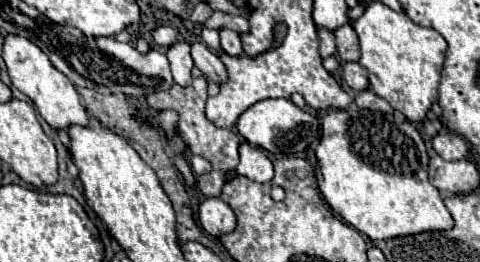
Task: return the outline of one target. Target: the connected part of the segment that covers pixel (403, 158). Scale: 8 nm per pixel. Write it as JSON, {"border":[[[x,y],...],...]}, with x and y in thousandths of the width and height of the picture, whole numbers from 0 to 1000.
{"border":[[[708,416],[671,454],[671,523],[658,569],[667,691],[663,721],[692,805],[725,859],[767,897],[775,920],[808,920],[833,897],[942,874],[946,836],[933,813],[917,729],[892,683],[892,576],[858,469],[838,439],[804,439],[771,416]]]}

